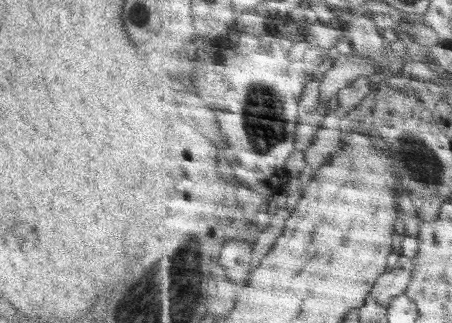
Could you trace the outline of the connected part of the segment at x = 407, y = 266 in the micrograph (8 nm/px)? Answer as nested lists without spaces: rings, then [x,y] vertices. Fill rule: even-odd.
[[[402,257],[398,267],[390,272],[386,272],[384,277],[377,281],[371,297],[378,303],[390,307],[395,297],[406,294],[410,288],[410,282],[413,278],[415,263],[410,257]]]

